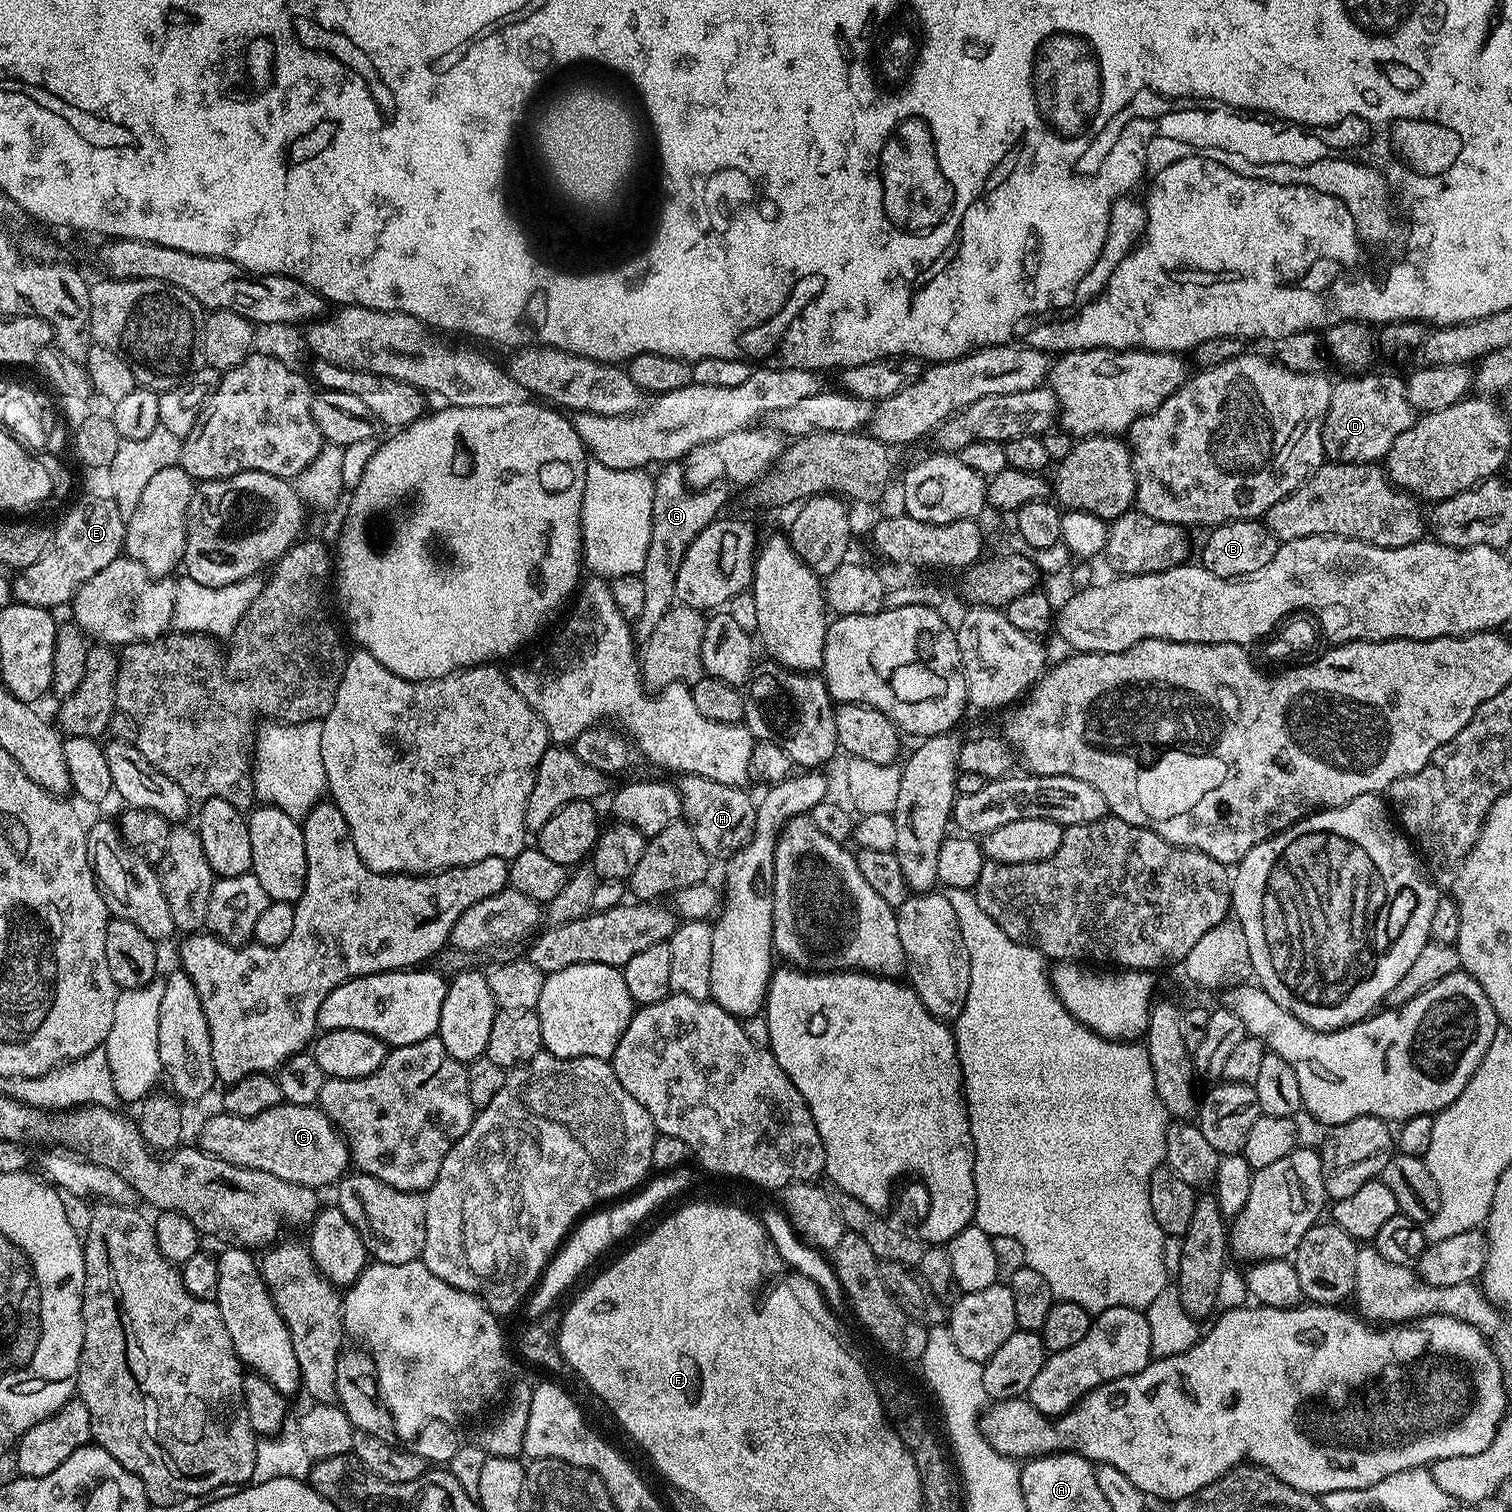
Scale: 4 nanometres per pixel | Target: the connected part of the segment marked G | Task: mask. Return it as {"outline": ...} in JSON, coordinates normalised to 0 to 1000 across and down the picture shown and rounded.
{"outline":[[[449,306],[438,308],[435,312],[437,313],[433,313],[433,315],[433,343],[430,351],[431,358],[430,364],[427,364],[427,374],[425,379],[427,388],[427,398],[425,400],[425,406],[419,411],[419,421],[423,425],[429,423],[433,414],[435,414],[442,403],[445,401],[447,397],[448,374],[456,358],[459,358],[464,350],[478,339],[476,338],[481,331],[476,321],[462,324],[456,323],[452,315],[452,310]]]}

